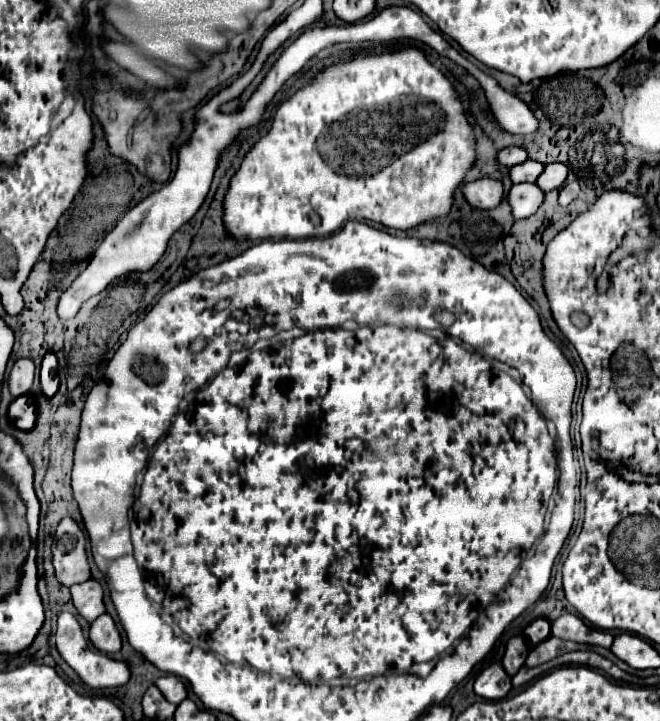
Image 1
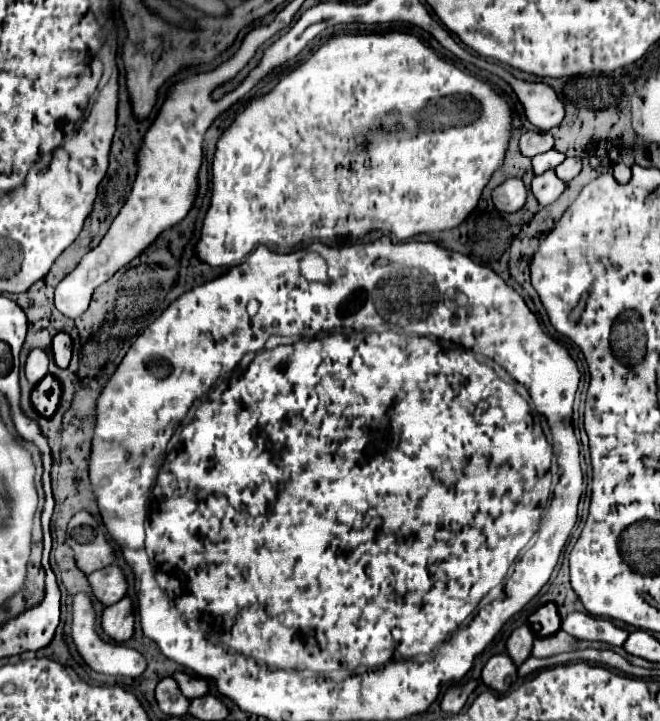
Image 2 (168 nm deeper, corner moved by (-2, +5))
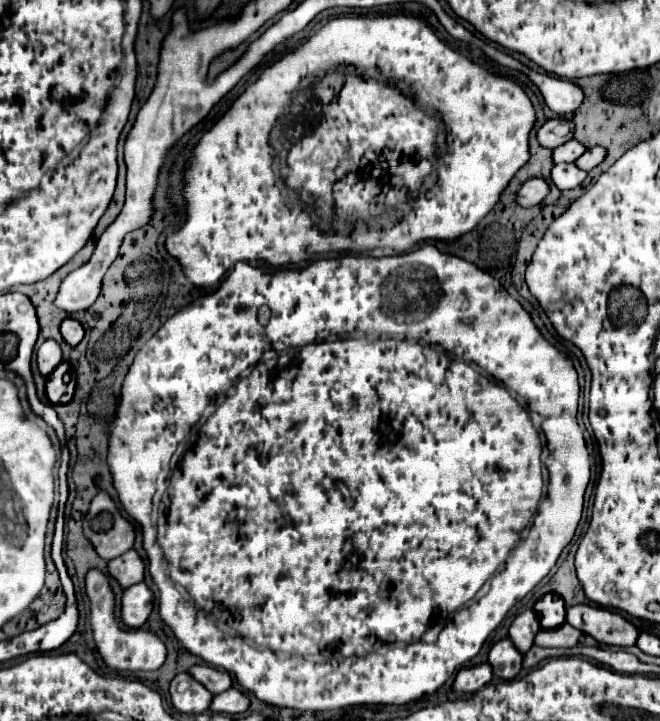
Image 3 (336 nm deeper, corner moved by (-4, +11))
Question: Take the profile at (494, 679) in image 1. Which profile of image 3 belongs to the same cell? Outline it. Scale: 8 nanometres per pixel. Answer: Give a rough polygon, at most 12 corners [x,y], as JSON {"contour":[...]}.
{"contour":[[502,638],[490,650],[494,676],[512,680],[522,670],[522,654]]}

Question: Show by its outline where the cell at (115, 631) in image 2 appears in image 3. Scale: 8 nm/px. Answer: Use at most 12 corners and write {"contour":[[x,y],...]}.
{"contour":[[140,582],[122,594],[120,618],[140,628],[152,612],[152,592]]}

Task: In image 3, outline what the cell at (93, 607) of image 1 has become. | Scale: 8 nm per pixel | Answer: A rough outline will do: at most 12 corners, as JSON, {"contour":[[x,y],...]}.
{"contour":[[136,550],[108,562],[108,574],[126,590],[144,580]]}

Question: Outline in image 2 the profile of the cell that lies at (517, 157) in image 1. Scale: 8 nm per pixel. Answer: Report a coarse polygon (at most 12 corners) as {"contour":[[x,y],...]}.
{"contour":[[524,132],[520,152],[536,156],[554,148],[548,132]]}

